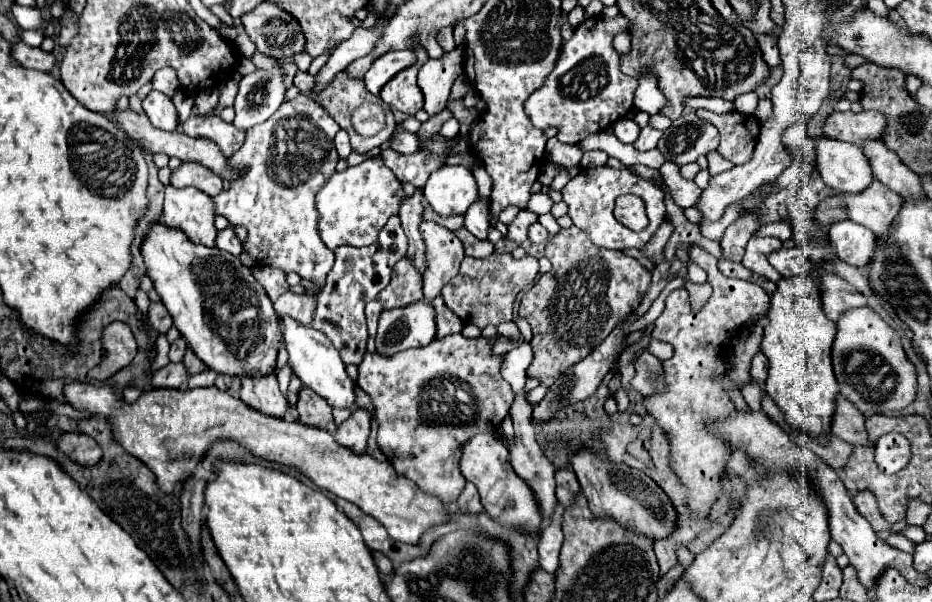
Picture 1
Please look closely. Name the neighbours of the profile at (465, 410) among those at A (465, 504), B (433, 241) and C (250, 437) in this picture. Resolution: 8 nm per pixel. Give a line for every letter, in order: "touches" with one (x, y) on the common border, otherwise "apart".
A: touches (460, 493)
B: apart
C: touches (417, 484)

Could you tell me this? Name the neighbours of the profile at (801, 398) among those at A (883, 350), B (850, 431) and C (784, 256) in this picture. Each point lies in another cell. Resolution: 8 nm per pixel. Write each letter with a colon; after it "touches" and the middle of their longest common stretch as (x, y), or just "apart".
A: touches (831, 359)
B: touches (833, 411)
C: touches (800, 273)

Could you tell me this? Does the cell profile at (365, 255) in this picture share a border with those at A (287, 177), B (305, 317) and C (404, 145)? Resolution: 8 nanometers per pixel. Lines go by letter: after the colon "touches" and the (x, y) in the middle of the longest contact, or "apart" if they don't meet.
A: touches (327, 274)
B: touches (314, 312)
C: apart

